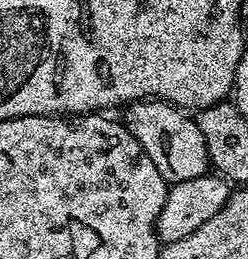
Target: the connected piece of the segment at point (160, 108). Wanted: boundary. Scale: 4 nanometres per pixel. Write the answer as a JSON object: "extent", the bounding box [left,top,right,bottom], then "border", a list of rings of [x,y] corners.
{"extent":[124,99,211,185],"border":[[[140,99],[137,103],[131,103],[125,108],[126,119],[124,125],[140,141],[144,153],[152,157],[152,165],[160,169],[160,177],[166,179],[167,184],[173,185],[180,181],[192,181],[192,177],[200,177],[211,170],[210,158],[208,157],[208,145],[204,145],[204,133],[200,133],[200,125],[197,118],[190,119],[185,110],[174,106],[173,103],[165,103],[162,99]]]}

